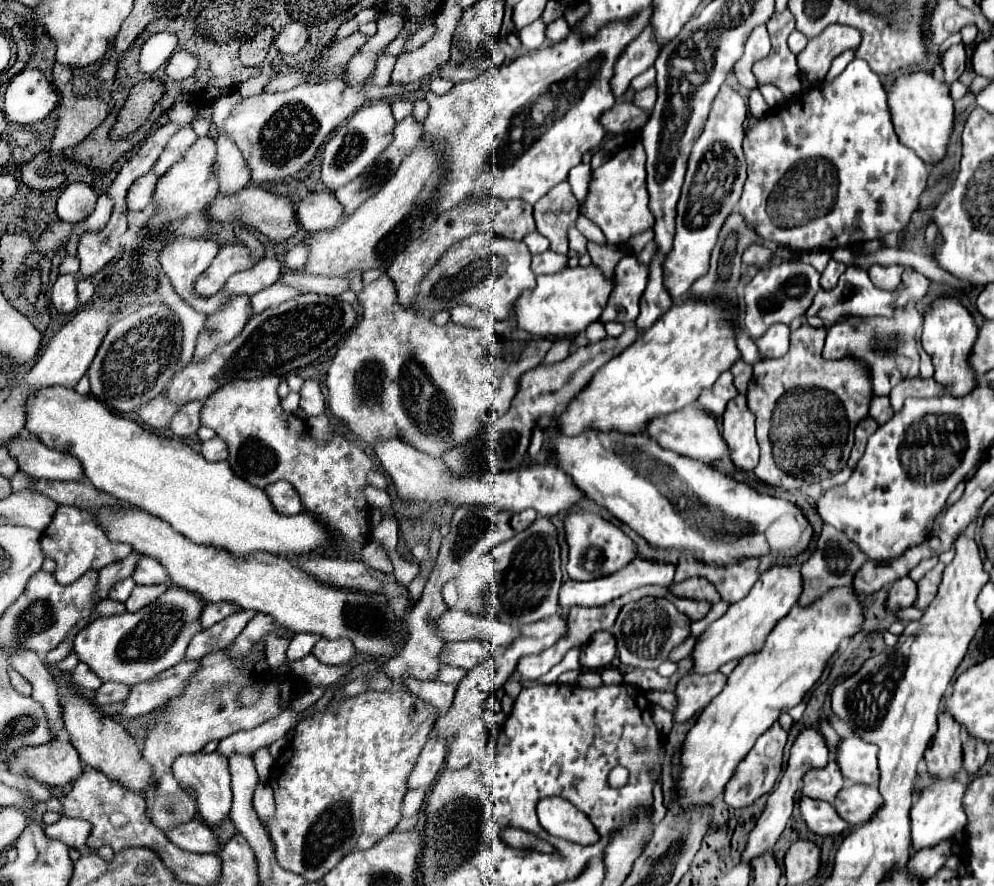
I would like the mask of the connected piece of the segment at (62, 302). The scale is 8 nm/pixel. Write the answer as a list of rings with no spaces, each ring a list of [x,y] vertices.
[[[61,274],[51,290],[51,302],[59,312],[73,312],[79,306],[77,280],[73,274]]]

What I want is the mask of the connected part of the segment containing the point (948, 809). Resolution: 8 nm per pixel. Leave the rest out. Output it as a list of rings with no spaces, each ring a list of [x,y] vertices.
[[[931,782],[927,788],[923,788],[921,798],[911,808],[911,836],[913,836],[913,850],[931,848],[937,846],[943,840],[953,838],[955,834],[963,832],[967,816],[963,812],[963,792],[965,786],[961,782]]]

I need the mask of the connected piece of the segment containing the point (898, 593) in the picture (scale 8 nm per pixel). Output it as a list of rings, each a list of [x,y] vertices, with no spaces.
[[[909,576],[899,578],[897,582],[893,582],[893,586],[887,594],[885,610],[897,612],[899,608],[907,608],[915,602],[915,598],[917,598],[917,584]]]

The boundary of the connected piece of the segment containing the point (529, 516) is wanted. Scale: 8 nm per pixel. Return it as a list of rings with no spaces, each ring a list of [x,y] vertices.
[[[523,510],[511,516],[511,528],[513,532],[523,532],[527,526],[531,526],[531,522],[537,518],[535,510]]]

